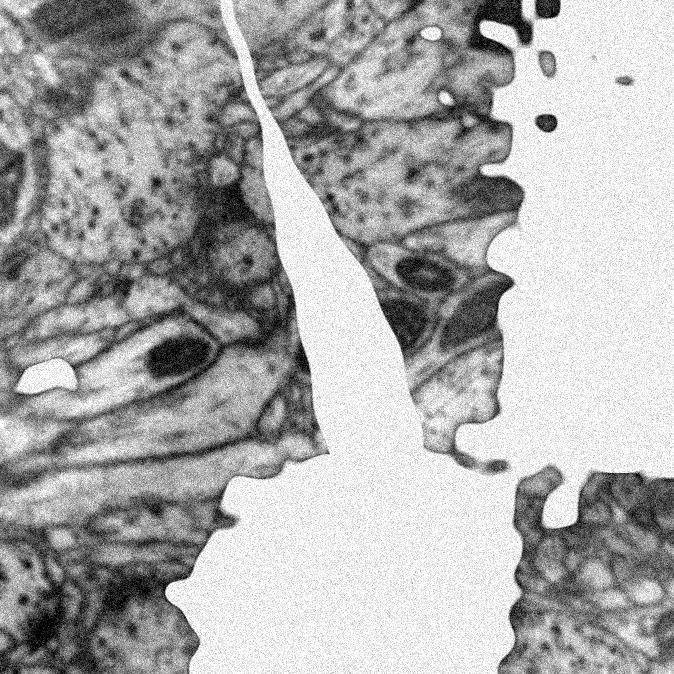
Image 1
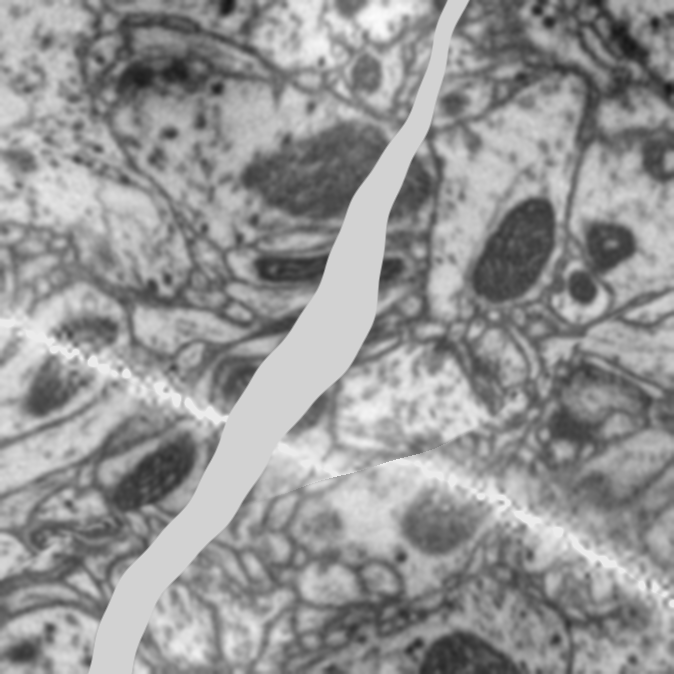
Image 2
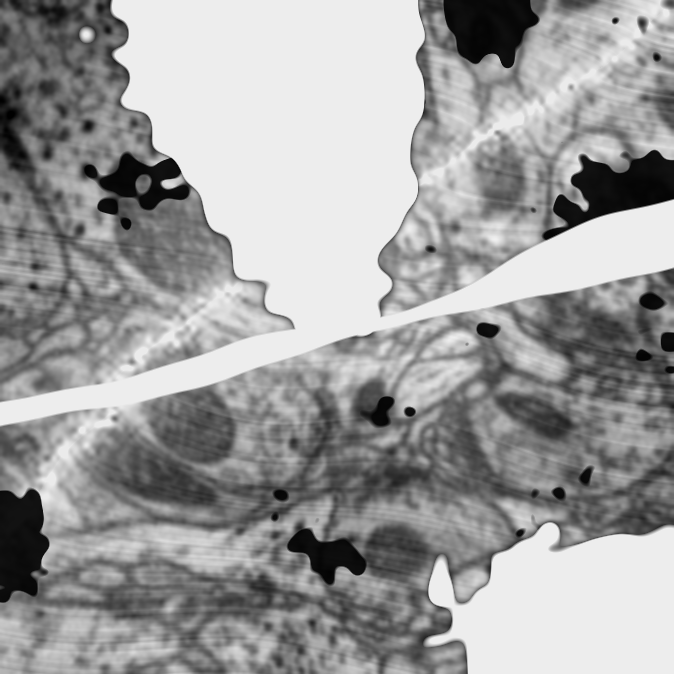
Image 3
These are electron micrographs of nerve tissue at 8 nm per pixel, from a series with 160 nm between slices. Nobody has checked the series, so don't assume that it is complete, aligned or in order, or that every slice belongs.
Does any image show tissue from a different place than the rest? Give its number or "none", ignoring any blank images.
none

